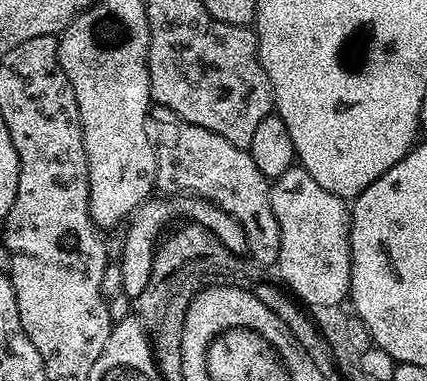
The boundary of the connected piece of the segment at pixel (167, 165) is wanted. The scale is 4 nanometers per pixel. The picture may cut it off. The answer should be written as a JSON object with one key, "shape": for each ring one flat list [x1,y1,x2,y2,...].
{"shape":[[160,105,153,107,152,126,156,131,158,155,157,189,163,190,161,193,166,196,205,198,228,212,246,233,249,257,259,267,277,267,282,235,280,224,276,224,276,212,272,212,270,182,264,172,256,168,250,151,228,144,224,136,216,136,216,132,208,132,208,128,200,128,200,124,192,124]]}

